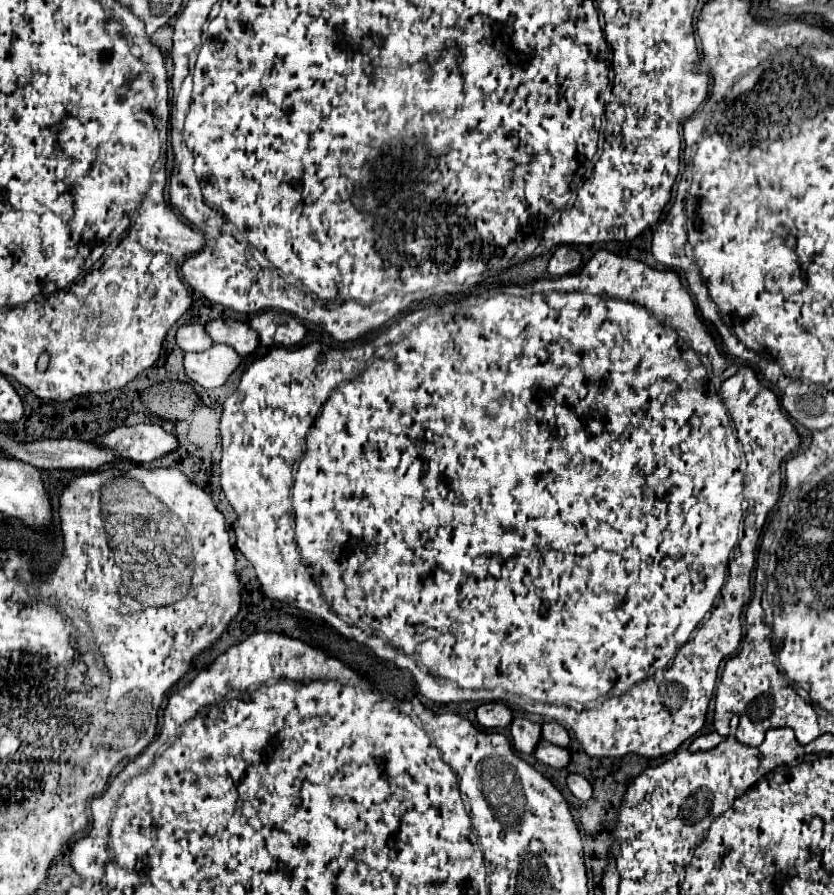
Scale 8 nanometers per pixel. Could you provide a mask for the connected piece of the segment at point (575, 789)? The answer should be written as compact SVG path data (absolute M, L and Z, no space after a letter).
M571 773L571 775L567 777L567 787L569 787L569 791L571 791L577 799L581 799L581 801L591 799L591 785L589 785L589 781L587 781L583 775Z

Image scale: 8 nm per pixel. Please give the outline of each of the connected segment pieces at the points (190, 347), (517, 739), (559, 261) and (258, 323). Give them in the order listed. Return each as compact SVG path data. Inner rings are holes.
M187 323L187 325L181 325L177 329L177 345L183 349L183 351L193 351L193 353L199 353L199 351L207 351L213 341L209 341L209 337L205 337L205 331L203 331L203 325L199 323Z
M513 719L511 737L519 753L531 753L541 739L541 725L529 719Z
M561 245L555 249L547 271L551 277L563 277L563 275L573 273L579 265L581 265L581 255L573 247Z
M281 311L257 313L249 327L257 331L259 345L263 347L293 347L305 337L305 327L299 319Z

